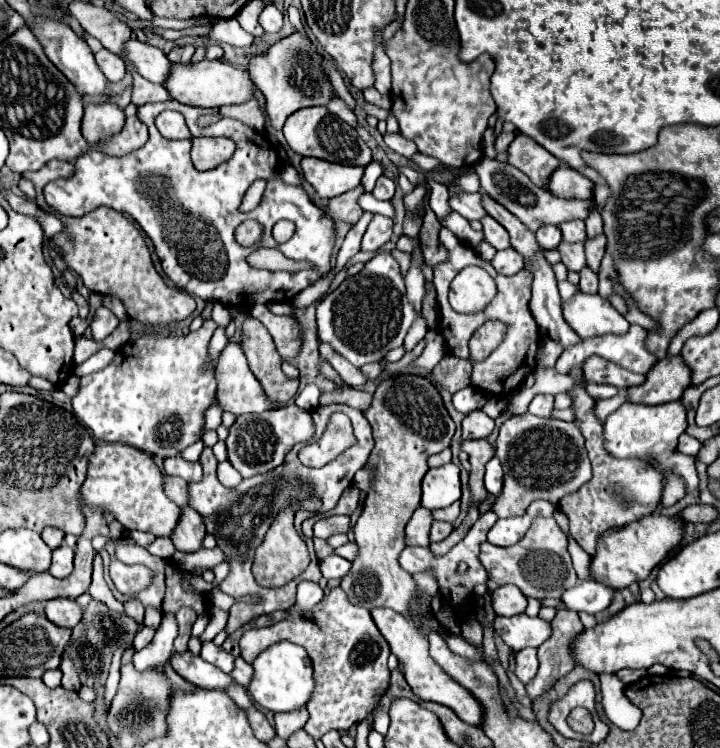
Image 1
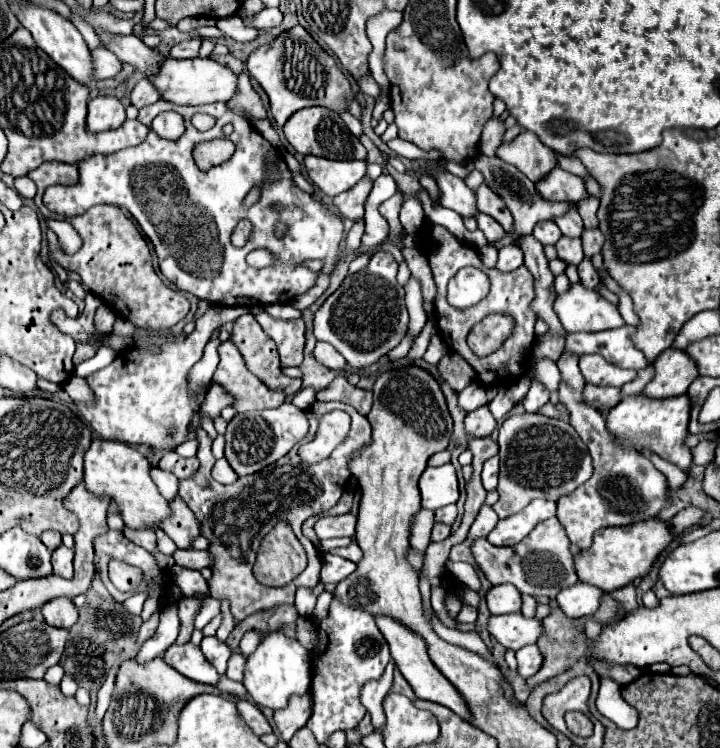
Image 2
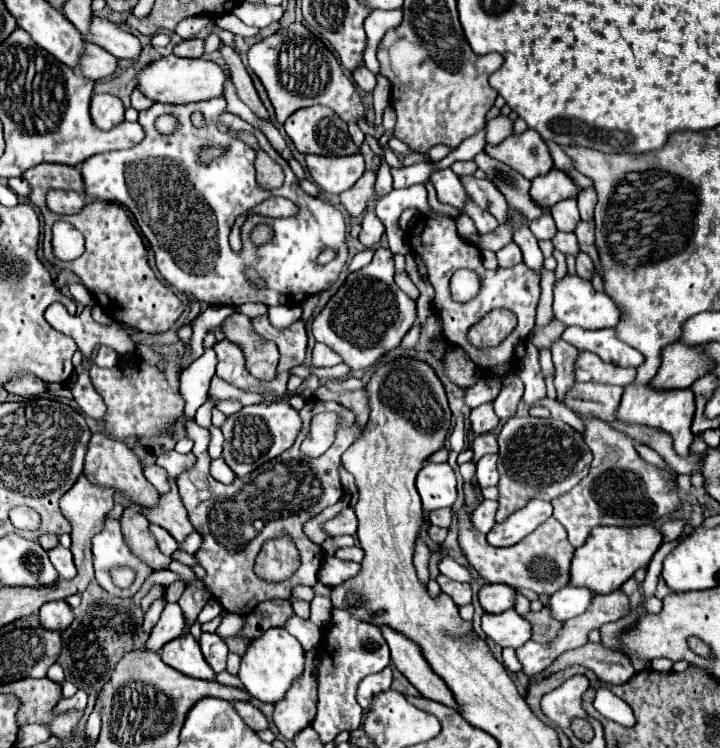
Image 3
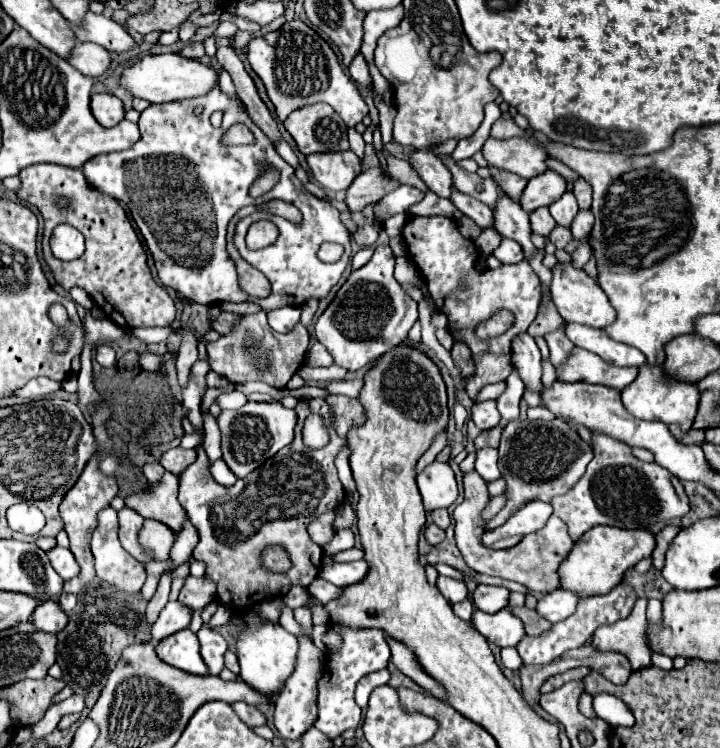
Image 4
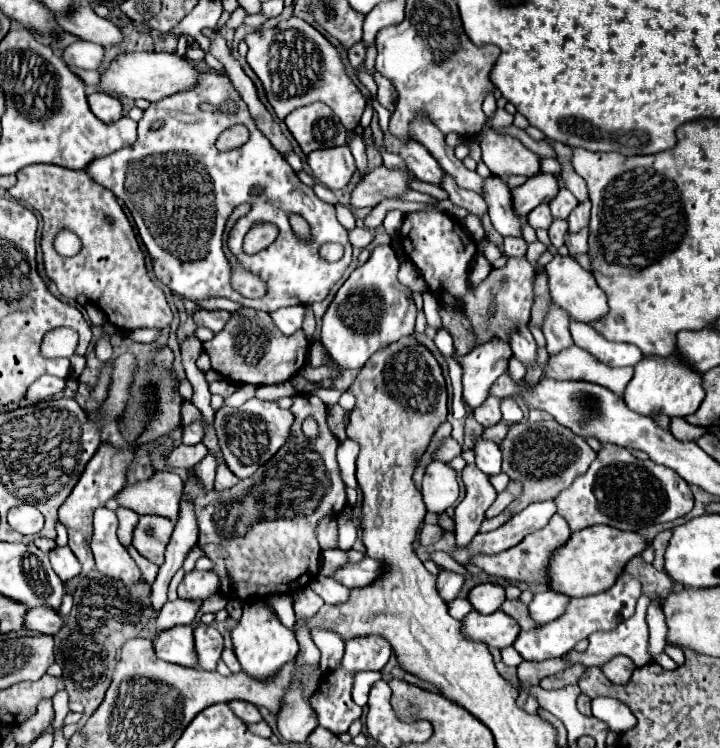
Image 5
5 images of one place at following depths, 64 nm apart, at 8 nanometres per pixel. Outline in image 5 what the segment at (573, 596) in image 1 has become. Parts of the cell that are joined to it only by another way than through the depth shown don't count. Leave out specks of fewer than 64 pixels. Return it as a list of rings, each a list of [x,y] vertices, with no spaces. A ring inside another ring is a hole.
[[[554,590],[538,592],[538,594],[534,594],[534,600],[530,602],[530,616],[540,624],[558,620],[566,612],[568,600],[570,600],[570,596],[564,596]]]

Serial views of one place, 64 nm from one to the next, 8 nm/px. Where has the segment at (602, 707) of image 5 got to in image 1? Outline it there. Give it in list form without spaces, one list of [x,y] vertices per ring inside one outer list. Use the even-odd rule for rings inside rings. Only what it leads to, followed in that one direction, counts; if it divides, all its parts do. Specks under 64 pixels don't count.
[[[600,676],[602,682],[602,706],[612,724],[622,730],[634,730],[642,718],[642,712],[624,696],[624,682],[618,676]]]

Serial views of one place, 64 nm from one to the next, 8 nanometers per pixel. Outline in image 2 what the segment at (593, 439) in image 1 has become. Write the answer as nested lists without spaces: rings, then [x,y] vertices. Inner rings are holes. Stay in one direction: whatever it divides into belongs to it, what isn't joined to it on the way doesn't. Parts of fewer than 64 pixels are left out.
[[[566,352],[558,358],[558,368],[562,372],[560,384],[560,400],[564,402],[566,410],[570,412],[570,424],[580,434],[584,444],[590,450],[594,474],[588,482],[576,488],[572,494],[558,500],[558,520],[564,526],[570,542],[574,542],[580,550],[588,550],[592,546],[592,538],[596,530],[606,526],[628,526],[632,522],[656,518],[658,512],[666,506],[668,500],[668,482],[662,472],[654,468],[654,464],[636,450],[620,450],[614,442],[610,432],[606,430],[606,418],[584,404],[584,376],[580,376],[578,358],[566,356]]]

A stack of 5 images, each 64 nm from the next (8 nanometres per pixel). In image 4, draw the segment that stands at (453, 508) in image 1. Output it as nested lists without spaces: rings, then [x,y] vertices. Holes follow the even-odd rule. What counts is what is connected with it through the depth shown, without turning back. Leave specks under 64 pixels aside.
[[[432,510],[432,512],[430,512],[430,518],[432,518],[432,522],[434,522],[436,526],[440,526],[442,530],[446,530],[446,528],[450,526],[450,514],[448,514],[448,510]]]

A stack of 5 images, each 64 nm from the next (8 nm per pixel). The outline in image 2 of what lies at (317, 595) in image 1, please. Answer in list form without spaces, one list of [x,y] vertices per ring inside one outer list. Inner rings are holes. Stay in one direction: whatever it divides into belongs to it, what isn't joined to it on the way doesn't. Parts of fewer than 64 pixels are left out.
[[[300,586],[298,590],[296,590],[296,610],[298,610],[298,614],[300,616],[304,616],[304,618],[310,618],[312,616],[312,610],[314,610],[314,606],[316,606],[316,594],[314,594],[314,590],[312,588],[306,588],[306,586]]]

